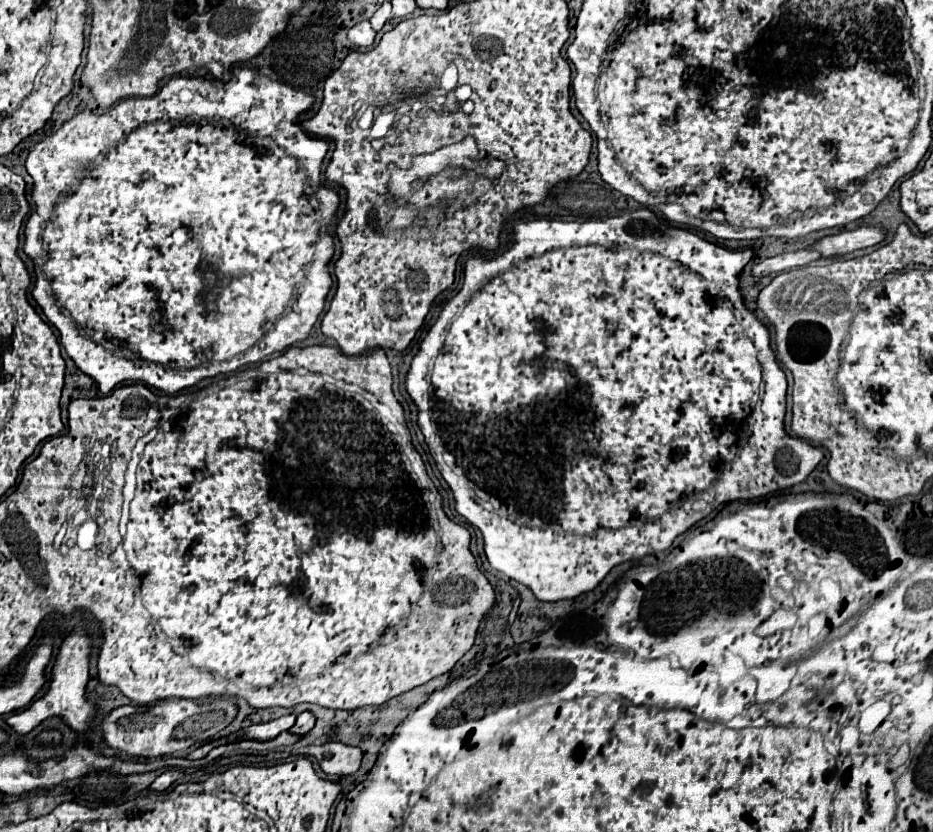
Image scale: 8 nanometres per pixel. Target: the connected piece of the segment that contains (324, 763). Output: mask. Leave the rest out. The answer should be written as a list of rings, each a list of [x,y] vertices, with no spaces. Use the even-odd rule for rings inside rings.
[[[326,742],[322,746],[308,746],[308,754],[318,760],[320,768],[332,776],[350,776],[358,772],[362,752],[342,742]]]

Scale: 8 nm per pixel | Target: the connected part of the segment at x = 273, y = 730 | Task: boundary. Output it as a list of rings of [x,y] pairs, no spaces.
[[[290,714],[290,716],[282,716],[282,718],[276,718],[276,720],[270,720],[270,740],[276,738],[280,732],[284,730],[290,730],[296,722],[296,716]]]

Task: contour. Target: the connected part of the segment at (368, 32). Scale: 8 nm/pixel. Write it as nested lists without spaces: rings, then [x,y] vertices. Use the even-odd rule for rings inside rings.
[[[360,22],[356,26],[352,26],[348,30],[348,40],[354,44],[354,46],[360,46],[360,48],[368,48],[374,44],[374,38],[376,38],[376,32],[372,30],[370,22]]]

